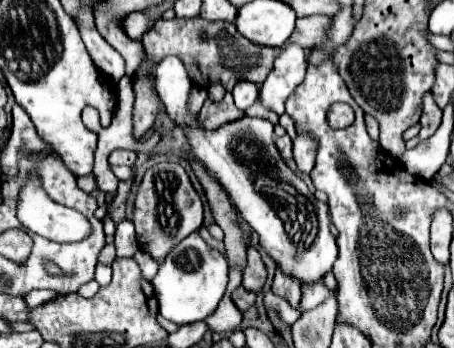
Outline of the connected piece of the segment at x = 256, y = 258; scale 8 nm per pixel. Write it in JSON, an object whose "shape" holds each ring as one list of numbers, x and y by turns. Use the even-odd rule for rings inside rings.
{"shape":[[248,247,248,259,246,259,246,267,244,267,244,275,242,275,242,287,248,291,262,291,262,285,266,281,266,267,260,259,260,253,252,247]]}

